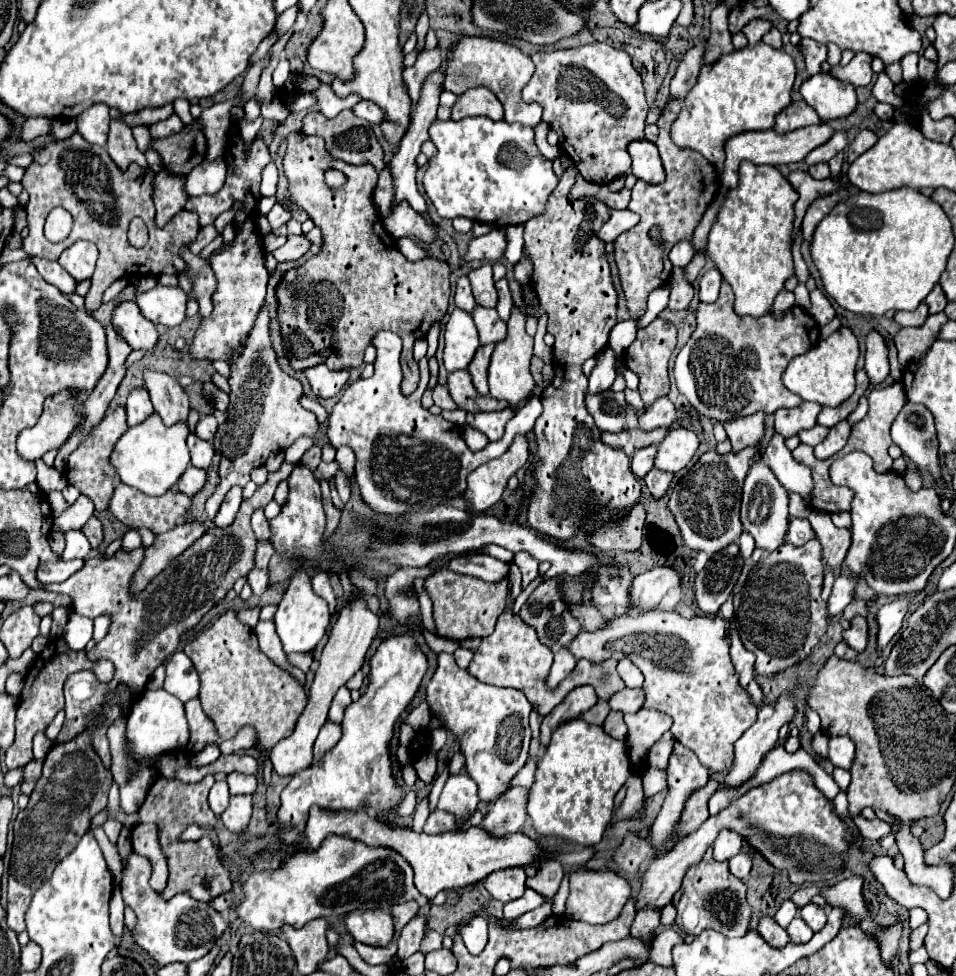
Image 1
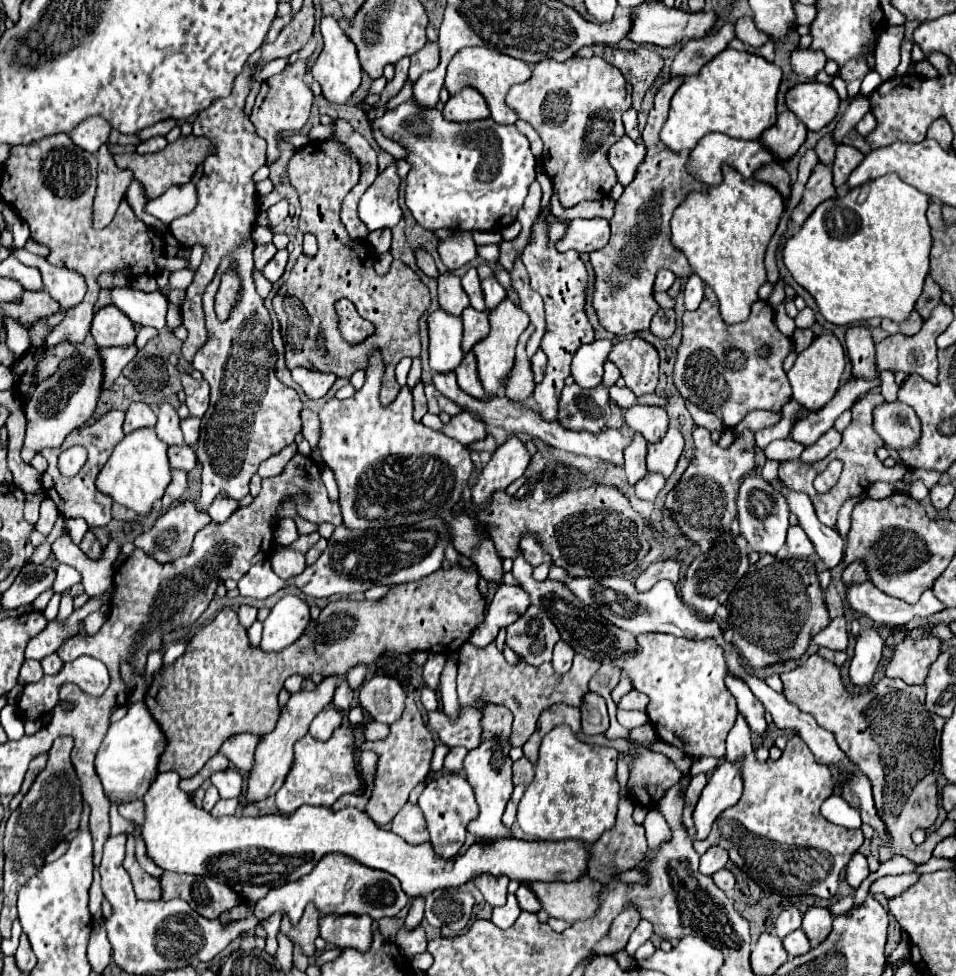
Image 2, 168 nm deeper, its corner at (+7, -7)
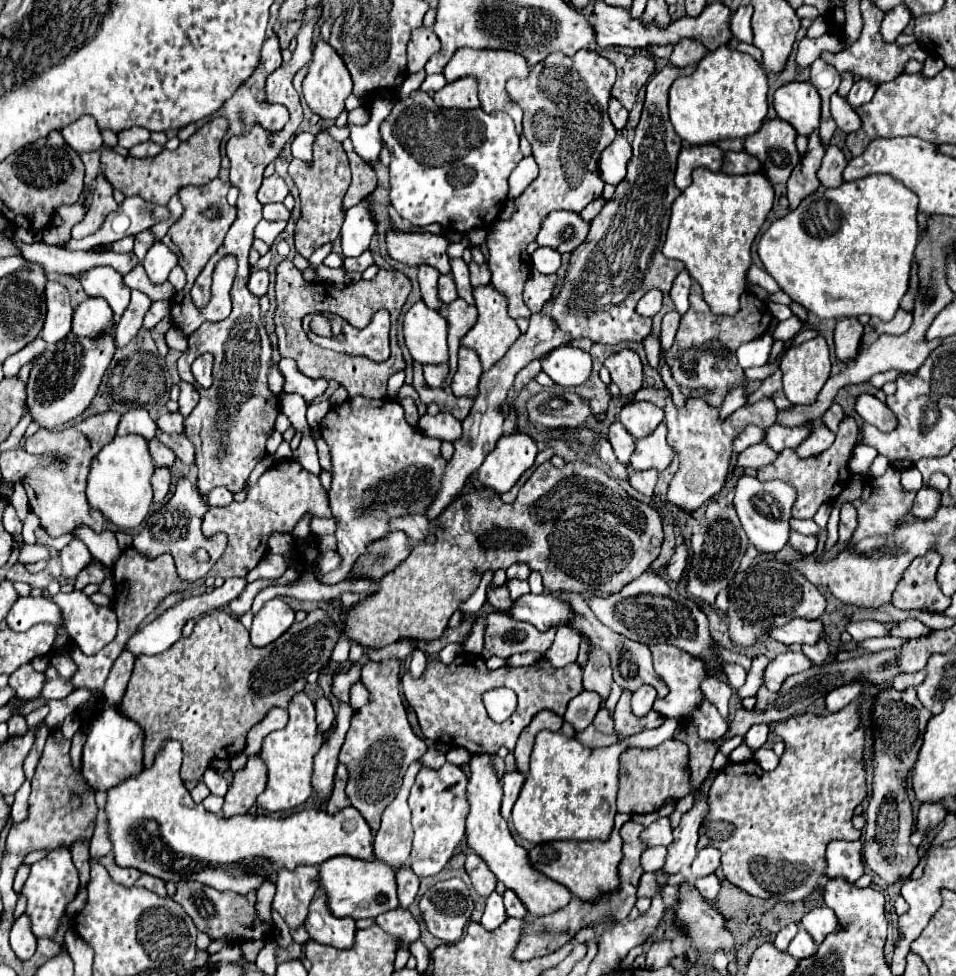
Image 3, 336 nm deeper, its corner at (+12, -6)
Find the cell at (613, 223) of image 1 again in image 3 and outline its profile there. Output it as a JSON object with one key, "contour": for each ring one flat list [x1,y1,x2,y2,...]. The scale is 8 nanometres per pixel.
{"contour":[[558,210,544,218,540,232,536,236,538,246,548,246,556,252,570,252,584,242,588,234,588,222,578,214]]}

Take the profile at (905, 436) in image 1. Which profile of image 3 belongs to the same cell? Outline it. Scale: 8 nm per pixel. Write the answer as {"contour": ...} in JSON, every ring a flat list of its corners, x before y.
{"contour":[[872,394,858,396,856,404,854,404,854,410,862,416,864,422,876,426,882,432,890,432,890,430,896,428,896,418,890,412,890,408]]}

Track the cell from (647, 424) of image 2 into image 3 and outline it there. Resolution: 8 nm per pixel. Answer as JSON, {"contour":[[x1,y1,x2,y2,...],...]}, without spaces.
{"contour":[[634,402,620,410,618,420,636,440,640,440,652,434,652,430,664,420,664,412,650,402]]}

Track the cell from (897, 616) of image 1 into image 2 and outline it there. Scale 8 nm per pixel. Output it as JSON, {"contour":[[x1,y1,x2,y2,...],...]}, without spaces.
{"contour":[[869,627,863,631,855,645,855,655,849,667,849,677,855,685,869,685,883,653,883,629]]}

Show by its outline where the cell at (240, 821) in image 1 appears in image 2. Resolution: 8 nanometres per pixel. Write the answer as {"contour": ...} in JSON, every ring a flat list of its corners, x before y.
{"contour":[[219,799,217,805,213,807,211,815,213,817,225,817,225,815,235,815,239,807,239,799]]}

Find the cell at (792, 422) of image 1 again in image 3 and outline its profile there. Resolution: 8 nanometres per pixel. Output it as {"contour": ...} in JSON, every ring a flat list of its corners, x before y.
{"contour":[[746,426,742,430,742,434,738,434,738,438,734,440,734,452,742,452,752,444,758,444,764,440,764,430,758,426]]}

